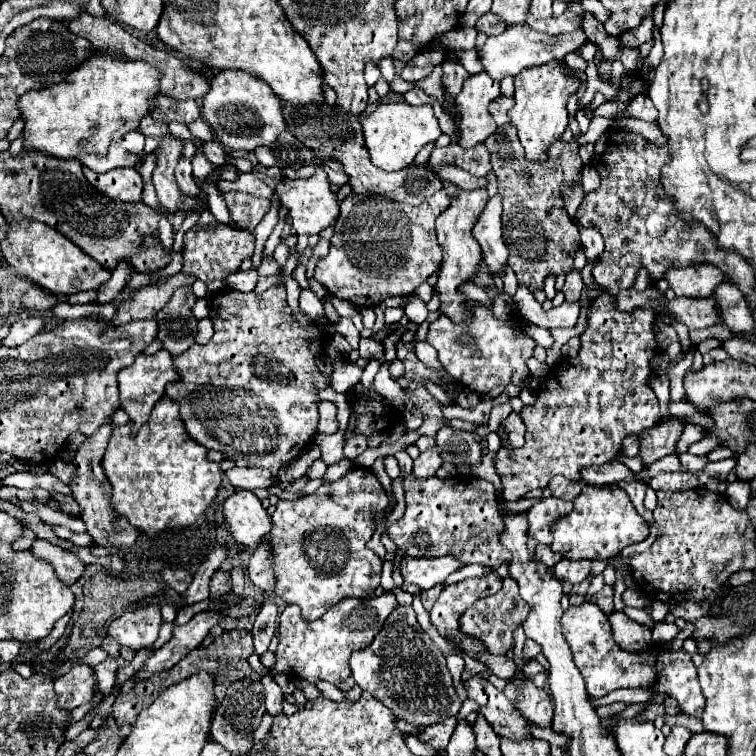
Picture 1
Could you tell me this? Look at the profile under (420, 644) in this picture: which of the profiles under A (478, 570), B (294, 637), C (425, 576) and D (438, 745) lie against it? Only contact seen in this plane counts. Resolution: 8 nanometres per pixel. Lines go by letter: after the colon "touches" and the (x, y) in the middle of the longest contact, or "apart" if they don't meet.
A: apart
B: touches (370, 642)
C: apart
D: touches (440, 720)

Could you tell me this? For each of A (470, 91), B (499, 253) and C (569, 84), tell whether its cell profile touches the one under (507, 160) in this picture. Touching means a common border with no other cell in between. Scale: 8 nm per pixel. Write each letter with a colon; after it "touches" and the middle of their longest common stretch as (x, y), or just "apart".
A: touches (491, 135)
B: touches (501, 230)
C: touches (524, 150)

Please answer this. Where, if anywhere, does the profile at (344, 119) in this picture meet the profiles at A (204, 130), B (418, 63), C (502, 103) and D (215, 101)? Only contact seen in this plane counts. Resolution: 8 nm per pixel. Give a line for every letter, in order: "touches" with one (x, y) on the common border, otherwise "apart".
A: apart
B: apart
C: apart
D: touches (283, 117)

